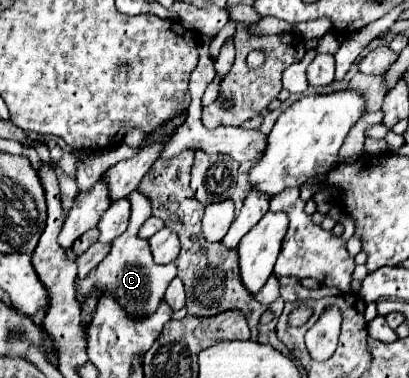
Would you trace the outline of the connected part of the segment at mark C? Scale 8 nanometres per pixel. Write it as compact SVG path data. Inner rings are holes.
M134 189L128 195L128 201L132 205L130 225L112 243L112 249L106 255L106 259L96 269L92 269L88 273L88 279L78 281L78 301L82 301L86 295L90 295L94 285L100 285L102 291L112 291L116 295L116 299L120 303L124 303L124 309L128 309L128 313L148 315L148 313L152 313L152 309L156 309L158 301L164 297L164 291L166 291L168 283L176 277L176 265L174 263L156 265L152 261L152 253L150 253L148 241L138 235L138 231L144 225L144 221L152 215L152 201L144 193L140 193L138 189Z

